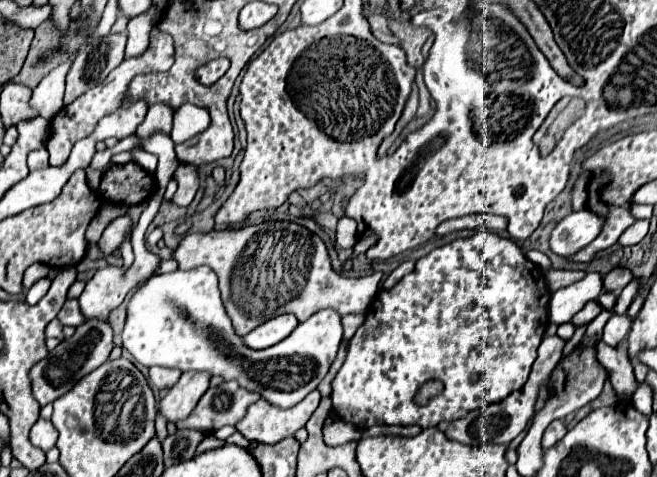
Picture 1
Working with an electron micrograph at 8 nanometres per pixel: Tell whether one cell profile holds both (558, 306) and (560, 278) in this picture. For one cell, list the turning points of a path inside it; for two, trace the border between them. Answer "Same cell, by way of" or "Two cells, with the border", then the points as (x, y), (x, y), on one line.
Two cells, with the border (552, 293), (563, 289), (563, 287), (569, 287), (569, 285), (573, 285), (577, 281), (581, 281), (586, 273)

